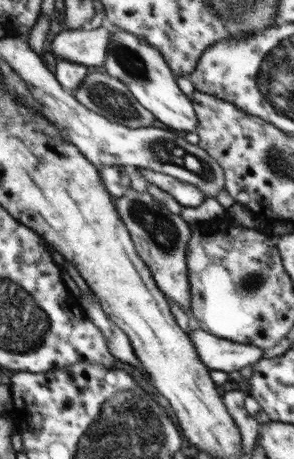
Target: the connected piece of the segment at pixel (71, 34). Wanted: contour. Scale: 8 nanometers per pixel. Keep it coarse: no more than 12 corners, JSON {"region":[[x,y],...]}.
{"region":[[68,28],[56,34],[56,58],[101,66],[112,31]]}

